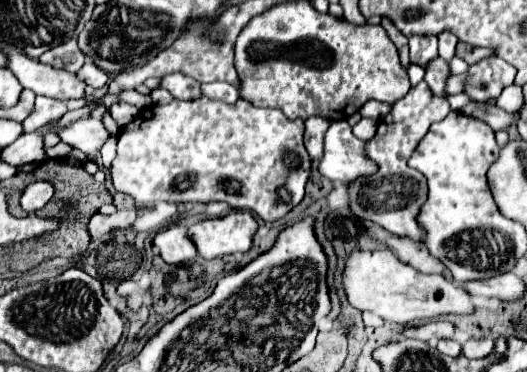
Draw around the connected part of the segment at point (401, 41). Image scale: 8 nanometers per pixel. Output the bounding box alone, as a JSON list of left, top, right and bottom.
[382,17,410,69]

